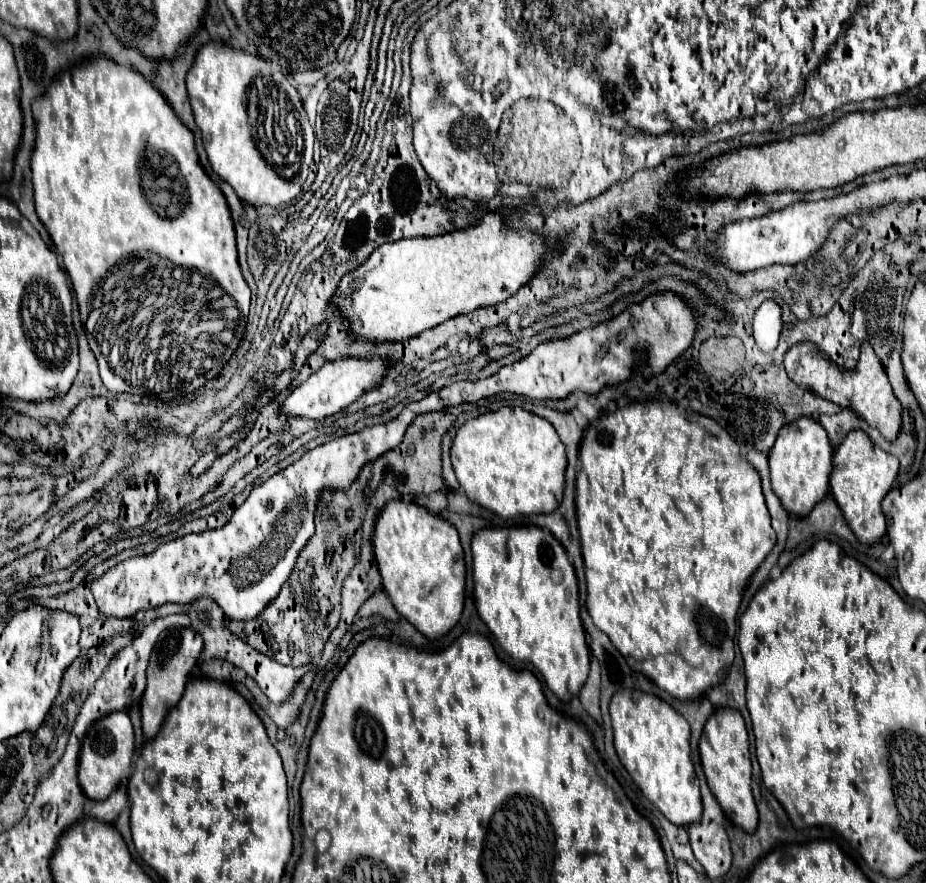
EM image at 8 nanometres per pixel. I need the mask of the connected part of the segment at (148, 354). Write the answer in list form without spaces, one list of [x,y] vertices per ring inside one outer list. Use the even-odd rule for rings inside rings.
[[[89,59],[85,61],[85,67],[81,65],[69,67],[65,75],[59,75],[57,83],[49,87],[49,95],[45,95],[45,99],[37,99],[37,139],[31,157],[31,169],[33,169],[37,215],[49,231],[55,251],[63,257],[63,267],[71,279],[79,303],[81,323],[87,341],[91,345],[91,351],[97,357],[99,373],[105,387],[111,391],[125,391],[137,395],[151,395],[155,399],[163,397],[167,399],[167,397],[185,397],[195,389],[199,389],[205,381],[215,379],[243,339],[249,317],[251,291],[237,263],[233,219],[225,195],[199,165],[193,133],[177,119],[177,115],[173,115],[173,109],[169,107],[169,103],[165,103],[163,95],[149,81],[145,81],[143,75],[137,75],[133,69],[121,67],[109,59]],[[61,105],[65,105],[67,109],[69,123],[63,123],[63,115],[59,113]],[[161,335],[179,335],[179,339],[185,339],[185,335],[189,335],[189,339],[193,339],[193,343],[189,343],[189,363],[165,363],[169,355],[167,353],[169,343],[161,343]]]

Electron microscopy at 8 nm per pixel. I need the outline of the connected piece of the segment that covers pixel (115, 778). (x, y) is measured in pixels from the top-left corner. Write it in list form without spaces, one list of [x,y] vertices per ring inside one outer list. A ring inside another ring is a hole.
[[[127,711],[111,713],[97,723],[93,723],[83,737],[81,755],[79,755],[79,783],[85,795],[93,801],[107,799],[111,791],[131,775],[131,759],[135,751],[135,737],[133,737],[133,723]]]

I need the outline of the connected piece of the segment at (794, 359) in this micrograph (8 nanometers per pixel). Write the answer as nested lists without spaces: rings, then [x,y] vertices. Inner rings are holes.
[[[799,343],[793,345],[785,355],[785,371],[791,377],[791,381],[795,381],[797,385],[805,385],[811,391],[815,391],[819,397],[839,407],[851,409],[861,419],[865,419],[871,427],[879,429],[887,441],[895,441],[901,429],[901,403],[893,395],[887,373],[869,343],[861,345],[861,359],[853,371],[833,365],[827,359],[827,355],[819,351],[813,343]]]

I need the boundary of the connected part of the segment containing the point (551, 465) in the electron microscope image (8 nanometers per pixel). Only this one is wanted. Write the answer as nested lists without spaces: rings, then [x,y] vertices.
[[[519,407],[479,415],[457,429],[451,447],[455,475],[465,495],[503,519],[553,513],[565,489],[565,445],[553,427]]]

